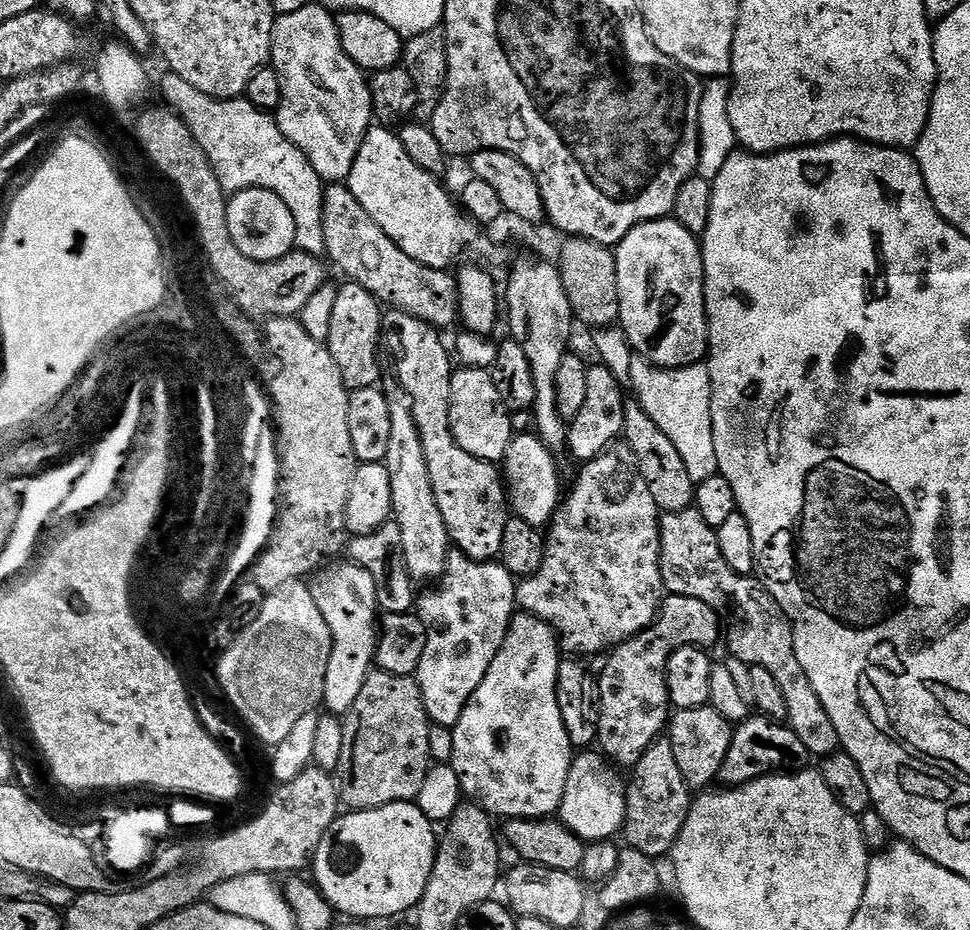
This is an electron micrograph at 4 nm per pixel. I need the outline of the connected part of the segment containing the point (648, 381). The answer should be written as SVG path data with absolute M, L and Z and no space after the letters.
M619 327L601 328L594 336L592 344L600 355L599 363L608 368L622 386L628 386L632 380L635 399L639 400L642 410L658 422L658 430L674 442L693 482L700 485L717 476L720 467L718 453L714 451L712 379L707 363L691 364L685 368L657 368L646 359L634 358L632 346Z

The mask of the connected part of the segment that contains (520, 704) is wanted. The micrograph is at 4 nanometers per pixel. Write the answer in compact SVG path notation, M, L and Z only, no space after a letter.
M513 616L502 650L498 650L494 662L490 662L490 670L486 670L482 686L478 686L466 710L462 710L462 718L458 718L456 727L452 729L454 754L450 763L458 774L460 791L471 803L486 809L493 818L539 820L560 811L574 755L562 722L562 710L558 710L556 683L561 659L560 642L551 626L536 616Z

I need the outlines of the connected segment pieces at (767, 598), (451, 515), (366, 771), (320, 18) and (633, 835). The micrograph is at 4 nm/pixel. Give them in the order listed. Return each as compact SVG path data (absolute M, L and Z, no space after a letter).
M695 506L681 512L666 512L661 515L660 569L664 587L671 595L698 598L720 615L721 621L726 625L726 644L728 640L728 648L732 651L731 659L740 660L749 666L762 666L765 670L770 670L770 674L774 674L778 686L782 686L782 694L786 697L786 723L794 730L794 734L798 734L802 746L806 746L809 757L833 756L840 748L838 730L834 730L834 722L830 722L830 714L826 714L826 706L822 706L818 690L810 686L810 678L806 678L806 670L802 670L802 662L798 662L798 654L794 650L792 624L788 621L787 614L780 609L778 602L755 575L743 576L726 566L726 558L722 558L722 550L718 550L716 530L707 524Z
M388 310L382 316L382 336L396 355L395 379L410 398L414 422L418 426L418 438L422 438L422 454L426 458L426 470L430 470L430 486L434 486L434 499L442 510L442 522L448 527L448 539L459 551L472 560L495 561L502 550L502 530L510 518L510 501L501 472L495 463L479 460L468 454L455 440L451 430L451 378L454 373L454 356L440 341L441 333L426 322L405 312Z
M379 670L369 672L366 682L362 682L358 702L350 706L343 721L342 762L338 762L334 773L343 807L361 812L391 804L414 802L422 790L422 782L426 782L429 768L434 764L430 754L430 730L434 725L426 714L420 683L415 676L399 676Z
M310 2L302 10L294 10L294 14L277 15L276 26L272 29L270 66L282 82L282 102L274 119L284 137L306 154L321 180L344 182L358 158L364 136L373 127L372 99L365 73L348 57L346 50L342 50L336 16L323 3L320 4Z
M667 738L650 745L631 772L632 781L629 779L626 784L628 805L623 835L628 835L627 843L642 854L653 858L667 857L676 844L688 817L688 807L693 802L688 783L682 778L682 770L678 770L678 761L674 759L674 750Z

